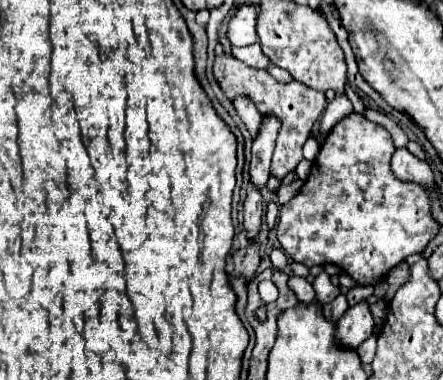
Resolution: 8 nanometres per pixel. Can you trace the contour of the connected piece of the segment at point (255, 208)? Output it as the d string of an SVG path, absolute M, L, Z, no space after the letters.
M248 184L248 196L244 200L244 228L248 230L248 238L258 236L262 212L264 212L262 194L254 184Z

